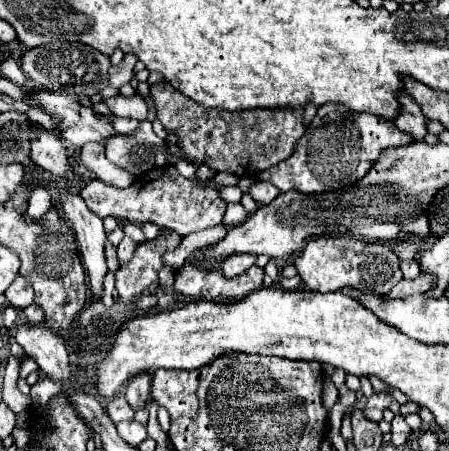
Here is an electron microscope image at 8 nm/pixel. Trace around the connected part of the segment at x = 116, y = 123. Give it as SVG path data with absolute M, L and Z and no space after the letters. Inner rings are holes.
M119 117L113 119L113 127L115 127L117 133L121 133L121 135L131 135L131 133L135 133L137 125L139 125L137 119L119 119Z

